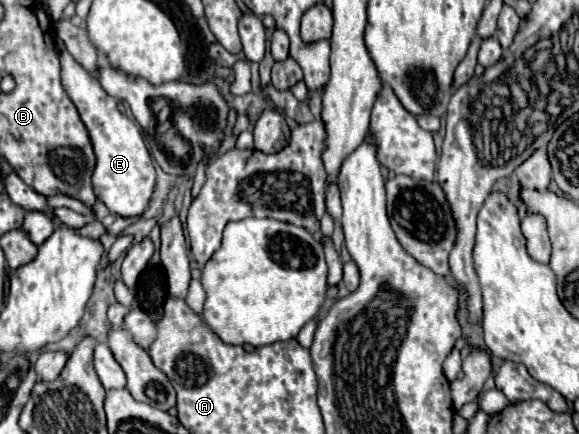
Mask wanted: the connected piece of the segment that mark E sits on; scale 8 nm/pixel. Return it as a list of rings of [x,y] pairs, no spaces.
[[[56,40],[56,50],[60,54],[62,86],[68,92],[70,100],[74,100],[74,106],[78,108],[80,118],[86,124],[94,144],[96,152],[96,170],[92,174],[94,194],[98,196],[98,200],[106,204],[106,208],[112,214],[124,218],[142,216],[150,206],[150,198],[156,184],[156,172],[138,126],[116,108],[116,100],[104,92],[100,82],[70,56],[62,40]]]

